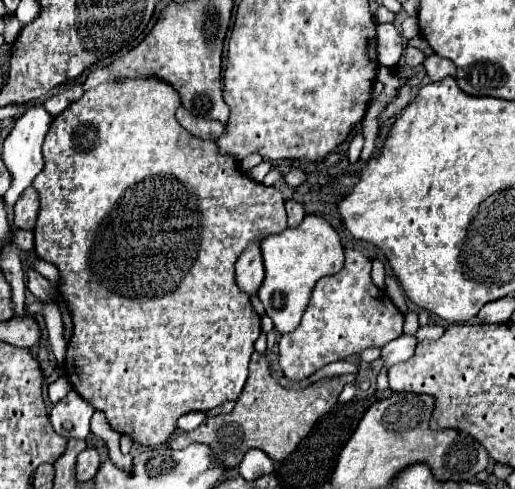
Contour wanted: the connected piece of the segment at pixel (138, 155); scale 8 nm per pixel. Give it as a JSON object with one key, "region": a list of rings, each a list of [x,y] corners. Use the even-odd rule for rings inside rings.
{"region":[[[144,76],[144,78],[124,78],[124,80],[116,80],[116,82],[104,82],[92,90],[86,90],[84,96],[76,102],[72,102],[62,114],[58,114],[46,134],[46,140],[44,140],[44,170],[34,178],[32,186],[38,190],[40,194],[40,212],[38,212],[38,222],[36,222],[36,228],[34,228],[34,252],[38,258],[54,264],[60,272],[60,284],[62,284],[62,294],[64,298],[68,300],[70,304],[70,310],[72,310],[72,318],[74,318],[74,334],[68,342],[68,350],[66,350],[66,360],[64,360],[64,372],[66,372],[66,378],[70,380],[70,384],[74,386],[74,390],[84,398],[88,400],[96,410],[102,410],[108,418],[108,424],[112,426],[112,430],[120,432],[120,434],[128,434],[134,442],[138,444],[144,444],[144,446],[162,446],[170,440],[170,436],[176,432],[176,422],[180,416],[188,414],[188,412],[208,412],[220,404],[224,404],[226,400],[236,400],[244,388],[244,382],[248,378],[248,360],[250,360],[250,354],[254,352],[254,342],[256,338],[260,336],[260,316],[254,312],[252,304],[250,304],[250,298],[246,294],[242,294],[236,286],[236,280],[234,280],[234,264],[238,260],[238,256],[246,250],[246,246],[250,246],[252,242],[256,240],[262,240],[262,238],[268,238],[272,234],[280,234],[284,228],[286,228],[286,212],[284,212],[284,198],[280,194],[280,190],[276,186],[264,186],[256,180],[252,180],[246,172],[240,170],[240,164],[238,160],[234,160],[230,154],[222,154],[218,144],[214,140],[202,140],[202,138],[196,138],[192,136],[188,130],[182,130],[182,126],[176,122],[176,110],[180,108],[180,96],[178,92],[164,80],[158,80],[154,76]]]}

